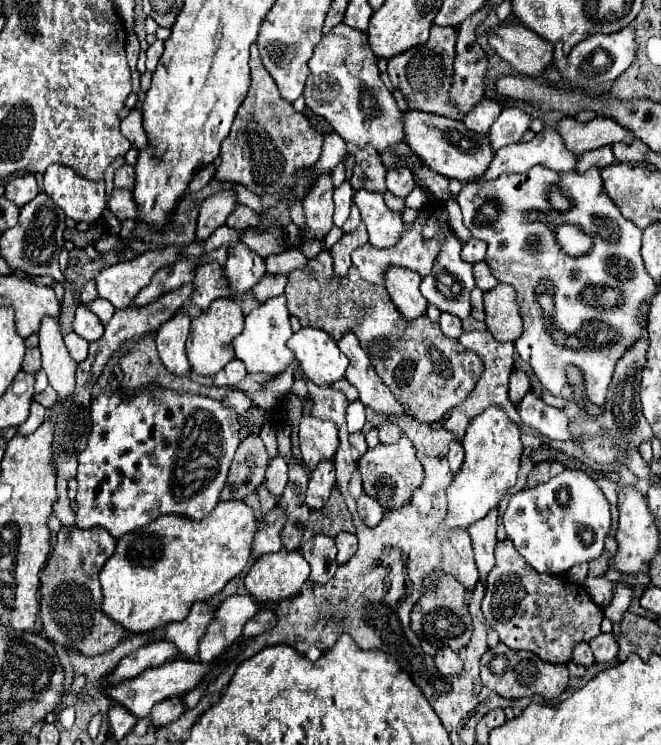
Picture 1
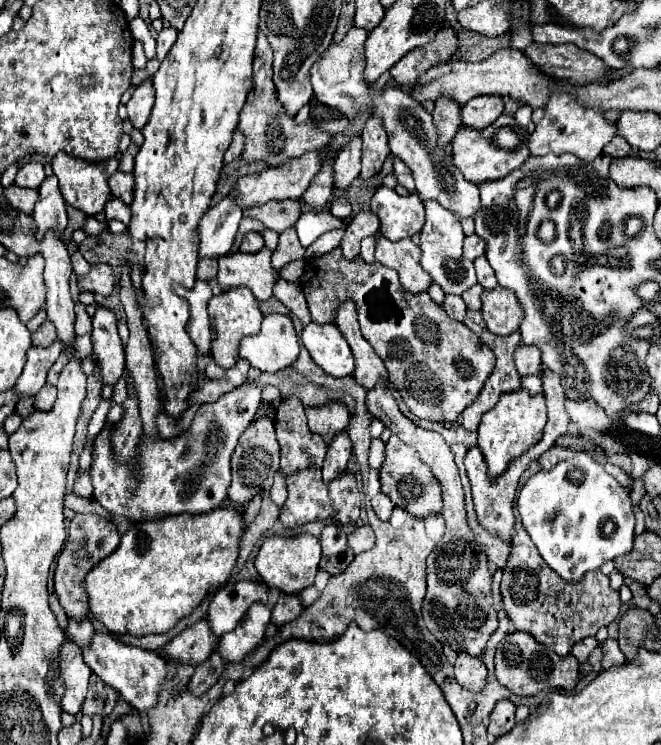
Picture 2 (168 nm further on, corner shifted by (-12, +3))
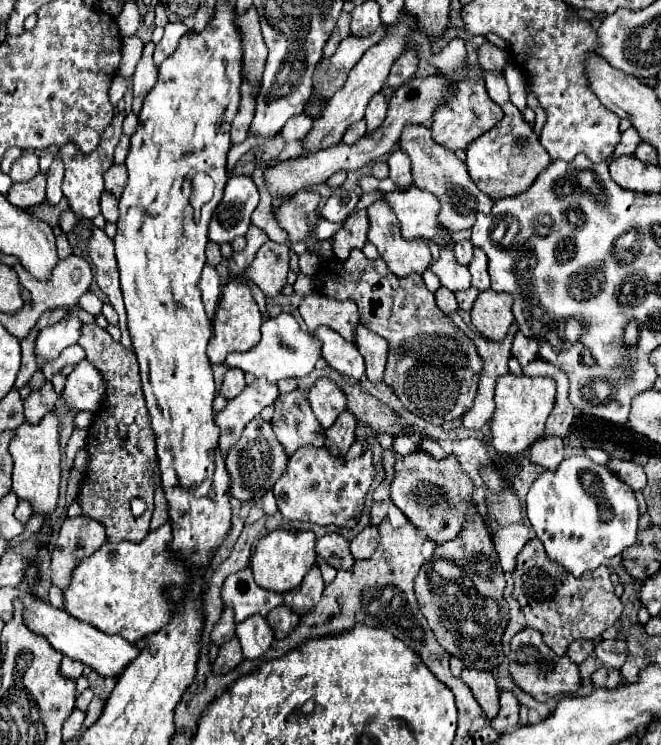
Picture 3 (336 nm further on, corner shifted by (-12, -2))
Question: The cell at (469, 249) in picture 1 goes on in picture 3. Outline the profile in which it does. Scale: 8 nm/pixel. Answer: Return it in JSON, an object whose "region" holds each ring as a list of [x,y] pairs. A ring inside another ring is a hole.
{"region":[[[470,239],[456,243],[456,249],[454,249],[454,251],[456,251],[458,261],[460,261],[460,263],[464,263],[464,265],[468,265],[468,263],[472,261],[472,257],[474,257],[474,245],[472,245],[472,241],[470,241]]]}

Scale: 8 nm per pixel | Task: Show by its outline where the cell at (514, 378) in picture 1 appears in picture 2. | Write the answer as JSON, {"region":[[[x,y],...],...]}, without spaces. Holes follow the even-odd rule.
{"region":[[[520,344],[514,352],[514,362],[516,362],[516,368],[518,368],[520,376],[542,372],[542,362],[540,362],[540,350],[538,348]]]}

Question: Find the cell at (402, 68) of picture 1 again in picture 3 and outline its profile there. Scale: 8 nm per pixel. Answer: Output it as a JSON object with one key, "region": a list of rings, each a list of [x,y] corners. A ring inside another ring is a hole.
{"region":[[[408,49],[408,53],[404,53],[404,57],[400,57],[400,61],[396,61],[396,65],[392,65],[390,75],[388,75],[388,85],[390,87],[400,87],[404,85],[410,77],[414,77],[416,69],[418,69],[418,53],[416,49]]]}

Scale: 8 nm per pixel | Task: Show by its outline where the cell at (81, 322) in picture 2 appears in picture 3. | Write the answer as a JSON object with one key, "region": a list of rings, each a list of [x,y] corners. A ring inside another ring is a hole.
{"region":[[[96,323],[82,325],[78,345],[84,347],[86,359],[100,369],[108,383],[106,397],[96,411],[100,419],[92,421],[88,433],[88,453],[92,463],[80,489],[82,513],[108,529],[108,541],[142,541],[148,533],[154,509],[154,477],[150,465],[156,459],[156,435],[152,431],[150,413],[142,393],[138,361],[134,351],[128,351],[120,343],[112,341],[112,337]],[[134,497],[146,501],[142,517],[134,517],[130,511],[130,501]]]}

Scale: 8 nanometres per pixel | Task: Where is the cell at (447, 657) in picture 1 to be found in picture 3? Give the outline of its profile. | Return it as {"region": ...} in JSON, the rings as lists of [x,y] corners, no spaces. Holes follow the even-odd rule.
{"region":[[[464,669],[460,673],[460,679],[470,687],[474,697],[478,699],[480,707],[484,709],[484,715],[492,719],[498,713],[498,687],[490,671],[478,671],[478,669]]]}

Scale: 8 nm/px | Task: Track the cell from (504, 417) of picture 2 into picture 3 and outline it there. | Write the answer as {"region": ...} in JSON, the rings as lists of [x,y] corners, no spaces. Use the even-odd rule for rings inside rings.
{"region":[[[504,375],[496,383],[496,411],[490,421],[490,439],[500,455],[518,455],[526,451],[540,433],[554,407],[556,383],[550,377],[528,377],[528,375]]]}

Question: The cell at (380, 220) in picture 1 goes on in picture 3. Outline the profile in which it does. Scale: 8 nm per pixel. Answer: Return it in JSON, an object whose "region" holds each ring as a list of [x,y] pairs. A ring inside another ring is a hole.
{"region":[[[410,187],[406,191],[390,191],[386,193],[386,205],[392,209],[392,213],[396,215],[398,223],[400,223],[400,233],[404,239],[436,239],[436,229],[438,229],[438,219],[436,213],[440,211],[440,201],[428,193],[422,191],[418,187]]]}

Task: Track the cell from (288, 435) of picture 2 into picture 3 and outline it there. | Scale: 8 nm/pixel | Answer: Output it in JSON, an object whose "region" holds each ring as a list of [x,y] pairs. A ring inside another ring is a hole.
{"region":[[[302,391],[278,395],[276,411],[270,423],[278,443],[288,453],[288,457],[302,447],[324,447],[326,433],[312,415],[306,393]]]}

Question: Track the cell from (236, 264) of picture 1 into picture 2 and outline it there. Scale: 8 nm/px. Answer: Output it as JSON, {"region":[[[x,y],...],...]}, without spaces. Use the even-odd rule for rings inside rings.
{"region":[[[248,232],[248,234],[244,234],[242,244],[240,244],[240,250],[242,250],[242,252],[258,252],[258,250],[262,250],[262,248],[264,248],[264,240],[262,240],[262,236],[260,236],[258,232]]]}

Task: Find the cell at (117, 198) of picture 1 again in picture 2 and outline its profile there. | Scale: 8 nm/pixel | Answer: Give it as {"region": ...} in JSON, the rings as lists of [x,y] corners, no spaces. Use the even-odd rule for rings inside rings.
{"region":[[[118,170],[108,178],[108,184],[110,184],[112,196],[120,198],[124,204],[132,202],[134,198],[134,176],[132,174],[124,174]]]}

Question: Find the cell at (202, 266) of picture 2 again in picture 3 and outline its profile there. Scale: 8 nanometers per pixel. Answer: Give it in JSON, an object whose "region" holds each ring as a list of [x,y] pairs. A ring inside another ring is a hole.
{"region":[[[208,241],[208,247],[206,247],[206,265],[216,267],[220,261],[222,261],[220,247],[218,245],[212,245],[212,241]]]}

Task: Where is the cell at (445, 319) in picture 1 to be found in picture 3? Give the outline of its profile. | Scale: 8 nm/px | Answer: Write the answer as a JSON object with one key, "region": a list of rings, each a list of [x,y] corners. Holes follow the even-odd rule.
{"region":[[[438,289],[436,293],[436,303],[438,303],[438,307],[446,313],[446,315],[450,315],[450,313],[454,313],[454,311],[458,311],[458,301],[456,301],[456,297],[454,297],[454,293],[452,291],[448,291],[448,289]]]}

